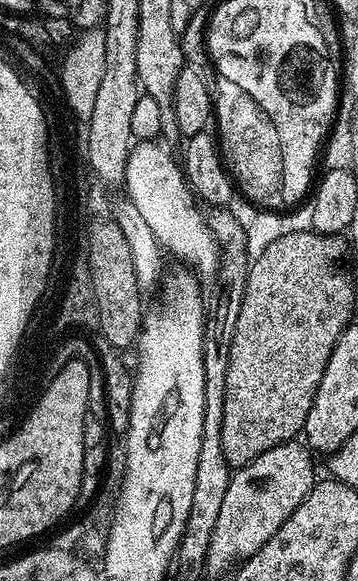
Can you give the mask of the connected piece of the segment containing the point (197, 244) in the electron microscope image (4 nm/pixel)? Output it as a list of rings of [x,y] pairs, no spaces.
[[[157,140],[136,141],[129,150],[124,188],[124,195],[135,204],[169,256],[171,254],[175,259],[181,260],[177,262],[188,266],[198,277],[216,277],[221,267],[221,248],[213,237],[209,221],[203,212],[201,216],[202,209],[185,179],[178,157],[176,160]]]

